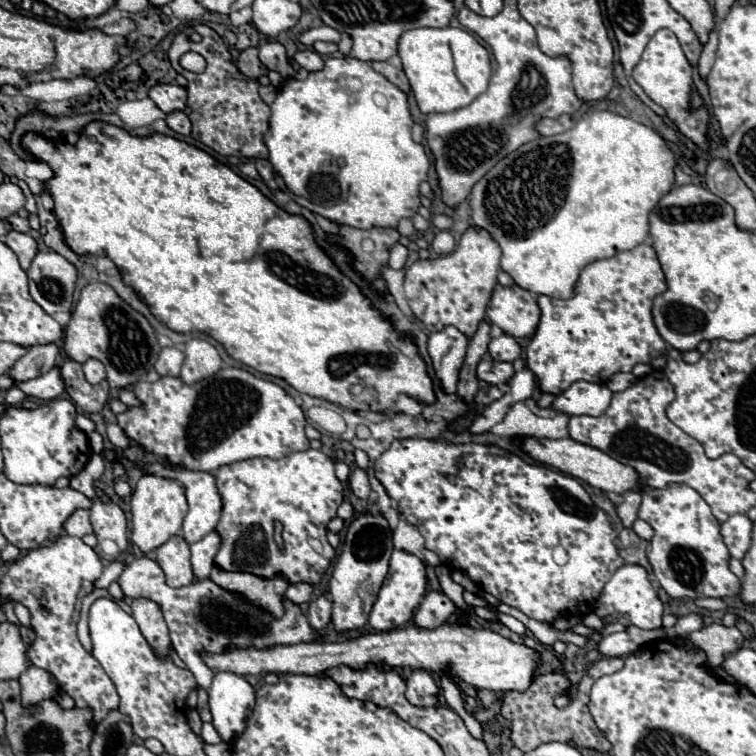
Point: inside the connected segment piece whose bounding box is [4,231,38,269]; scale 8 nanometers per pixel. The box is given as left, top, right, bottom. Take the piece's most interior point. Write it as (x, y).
(23, 245)

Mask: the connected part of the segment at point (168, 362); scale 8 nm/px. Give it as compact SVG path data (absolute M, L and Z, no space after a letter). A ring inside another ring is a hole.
M166 347L166 349L162 349L154 369L158 371L160 377L166 377L166 375L178 377L180 369L182 369L182 363L184 363L184 353L176 347Z

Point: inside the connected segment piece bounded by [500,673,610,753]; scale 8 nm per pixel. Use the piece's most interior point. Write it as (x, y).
(534, 719)

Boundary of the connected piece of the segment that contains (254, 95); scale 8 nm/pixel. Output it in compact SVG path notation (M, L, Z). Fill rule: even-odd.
M192 25L186 27L184 31L180 31L168 51L170 63L172 67L184 75L188 79L188 109L186 115L192 121L192 137L200 143L204 143L206 147L214 149L216 153L220 153L222 157L248 157L248 159L260 159L260 157L268 157L268 149L262 141L266 127L268 127L268 119L270 119L270 107L260 99L258 95L258 81L256 79L248 79L242 73L234 71L236 65L232 63L232 57L224 45L224 41L220 39L220 35L210 29L208 25ZM190 33L198 33L202 39L198 43L188 41ZM186 51L196 51L206 59L206 71L204 73L190 73L186 69L180 67L178 59L180 55L184 55Z

